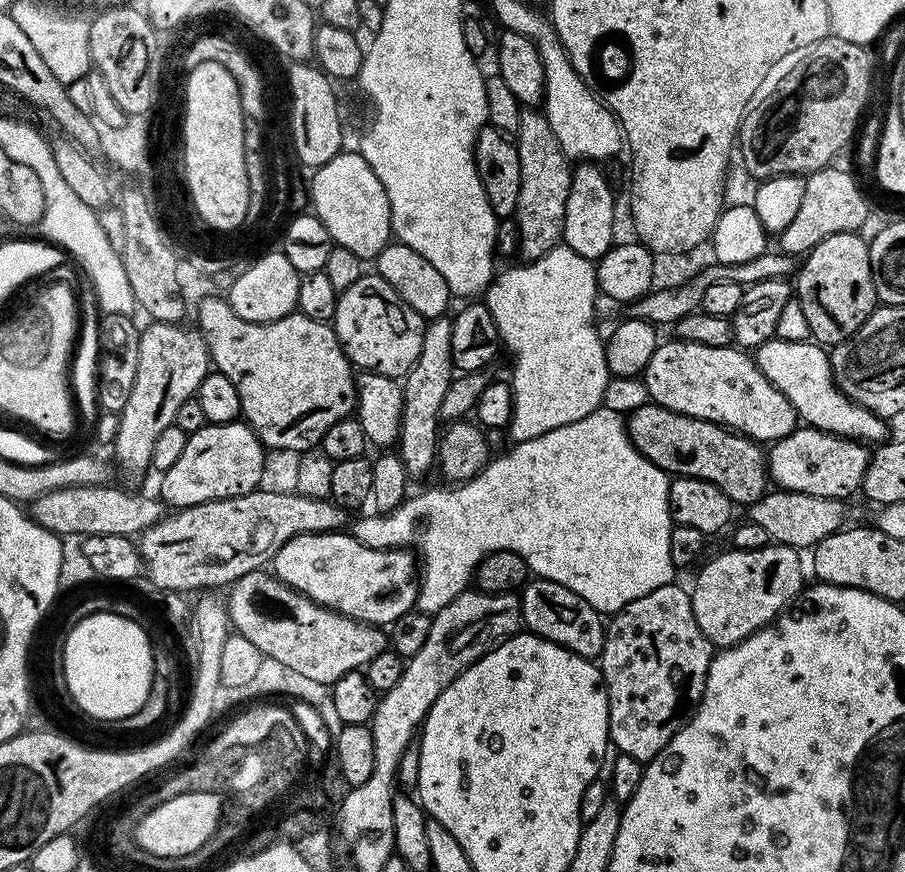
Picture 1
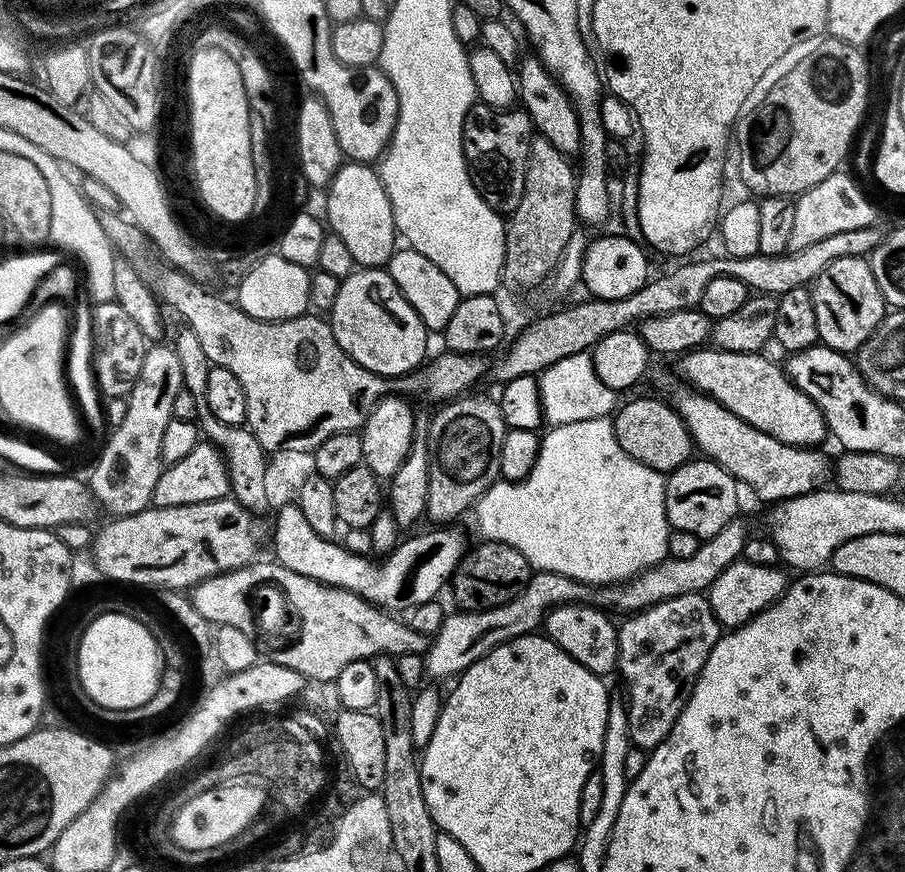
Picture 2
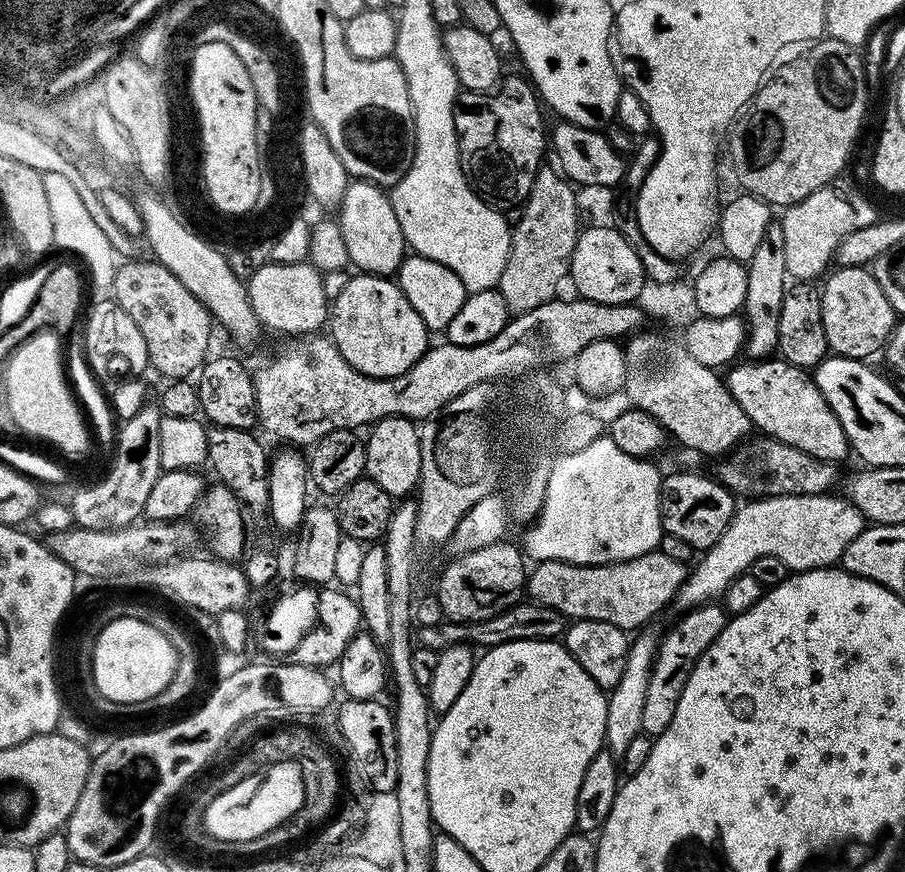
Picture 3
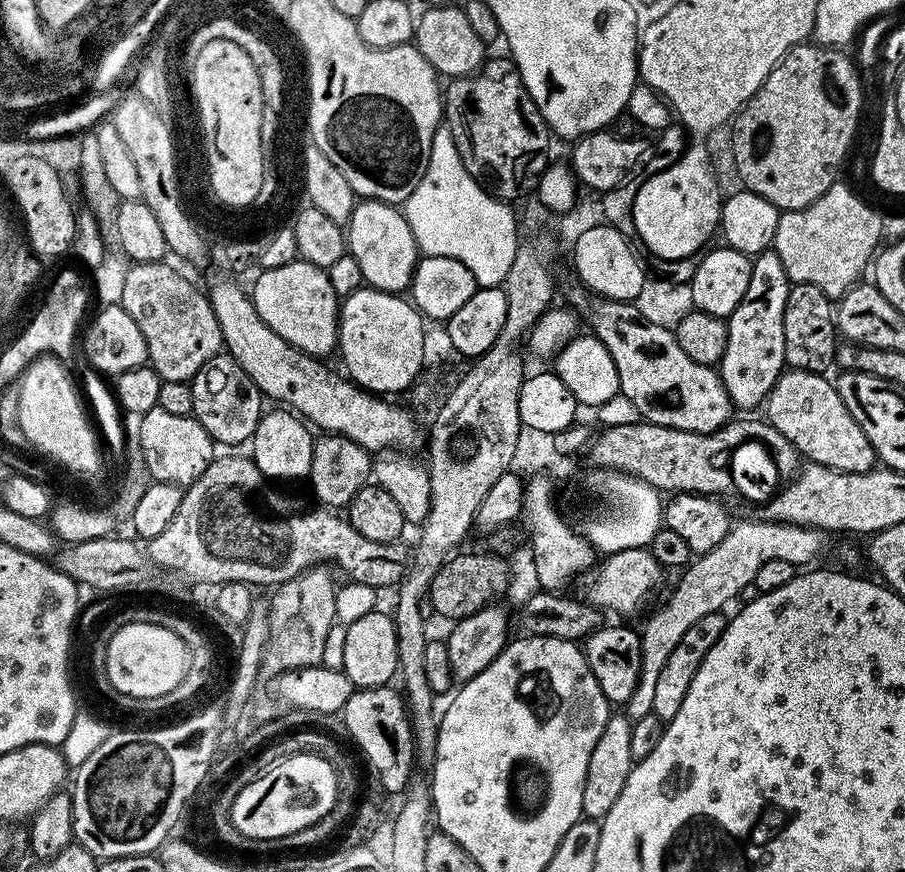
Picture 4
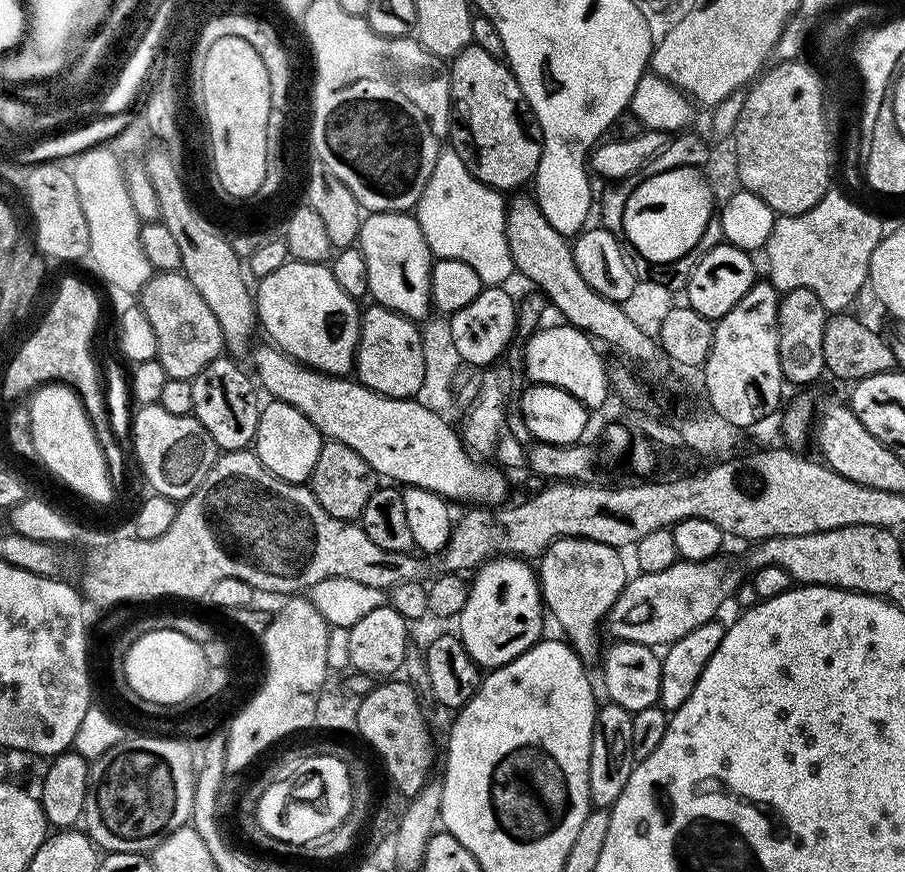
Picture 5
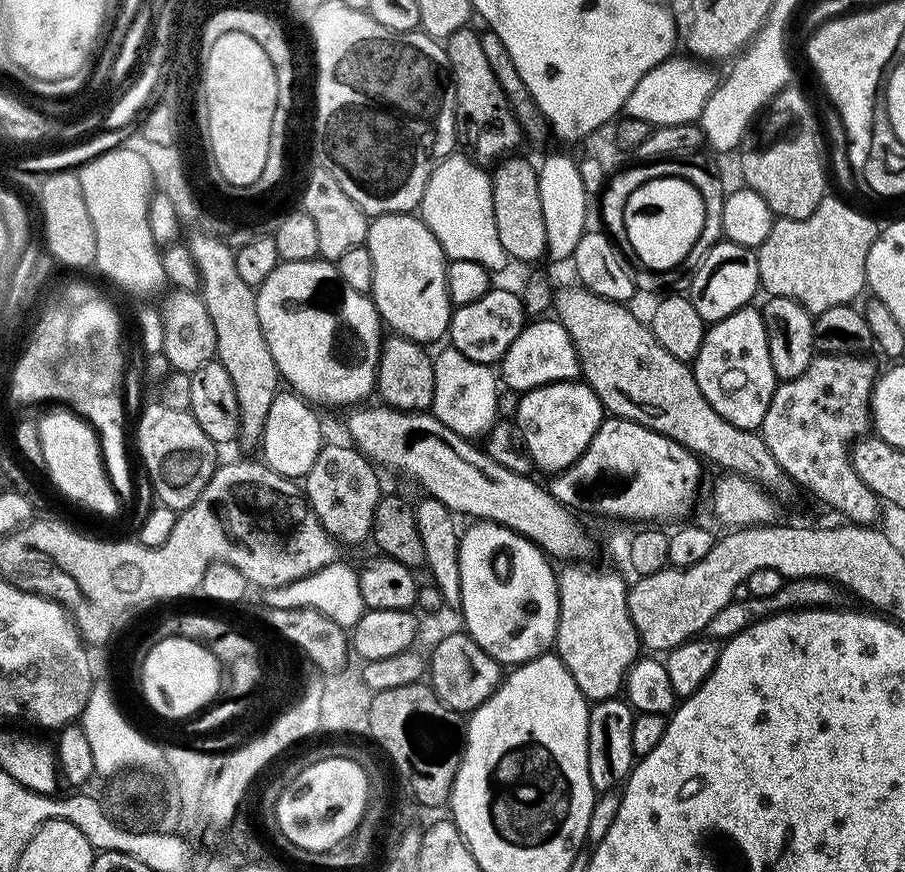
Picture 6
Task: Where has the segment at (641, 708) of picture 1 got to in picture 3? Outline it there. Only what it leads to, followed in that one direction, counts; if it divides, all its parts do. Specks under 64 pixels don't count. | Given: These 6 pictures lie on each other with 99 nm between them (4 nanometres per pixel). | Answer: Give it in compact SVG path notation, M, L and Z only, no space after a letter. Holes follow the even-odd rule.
M719 603L703 604L700 608L689 608L684 616L665 636L661 635L656 650L656 661L650 674L650 687L646 690L646 703L642 709L642 733L653 738L660 736L670 721L674 710L678 710L678 698L686 690L686 682L702 654L722 634L728 625L729 613Z

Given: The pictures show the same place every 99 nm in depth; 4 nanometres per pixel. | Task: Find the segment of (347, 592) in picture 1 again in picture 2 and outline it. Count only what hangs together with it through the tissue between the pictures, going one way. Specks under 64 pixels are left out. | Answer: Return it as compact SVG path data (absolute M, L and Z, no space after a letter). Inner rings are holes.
M295 502L282 506L275 513L275 516L276 525L272 528L272 548L276 551L275 563L281 564L283 568L294 570L298 574L306 574L306 578L314 578L320 584L333 584L336 588L345 588L351 592L357 592L363 600L368 600L377 608L385 610L400 610L396 608L407 610L413 604L437 599L443 588L445 591L446 585L451 581L452 573L460 565L460 560L466 551L465 545L460 545L459 534L451 532L451 527L436 526L433 527L433 532L420 532L417 536L410 537L409 540L408 537L401 539L393 551L379 561L381 562L380 569L376 569L368 561L367 555L349 552L343 543L326 536L320 536L312 529L310 522L306 522L306 518L302 518L302 510Z

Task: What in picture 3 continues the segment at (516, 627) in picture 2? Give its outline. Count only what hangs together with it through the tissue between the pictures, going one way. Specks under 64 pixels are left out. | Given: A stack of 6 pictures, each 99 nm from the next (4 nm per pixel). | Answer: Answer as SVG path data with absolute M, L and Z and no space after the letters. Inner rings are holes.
M659 550L647 552L638 558L630 558L613 564L571 564L565 560L542 560L528 573L526 592L535 603L558 610L569 621L591 618L594 622L610 622L610 626L629 626L643 618L644 612L660 612L676 599L682 582L690 571L688 564L677 562Z

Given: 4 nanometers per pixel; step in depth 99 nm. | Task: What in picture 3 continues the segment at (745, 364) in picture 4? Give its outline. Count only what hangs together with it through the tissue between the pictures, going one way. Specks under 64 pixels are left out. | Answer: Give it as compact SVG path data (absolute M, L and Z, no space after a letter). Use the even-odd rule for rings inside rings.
M780 222L768 225L766 234L762 234L762 242L758 242L758 250L746 261L748 277L746 278L746 302L742 309L746 321L748 338L746 352L753 361L759 362L771 357L778 349L778 314L782 310L782 298L790 284L788 267L786 266L786 237Z

